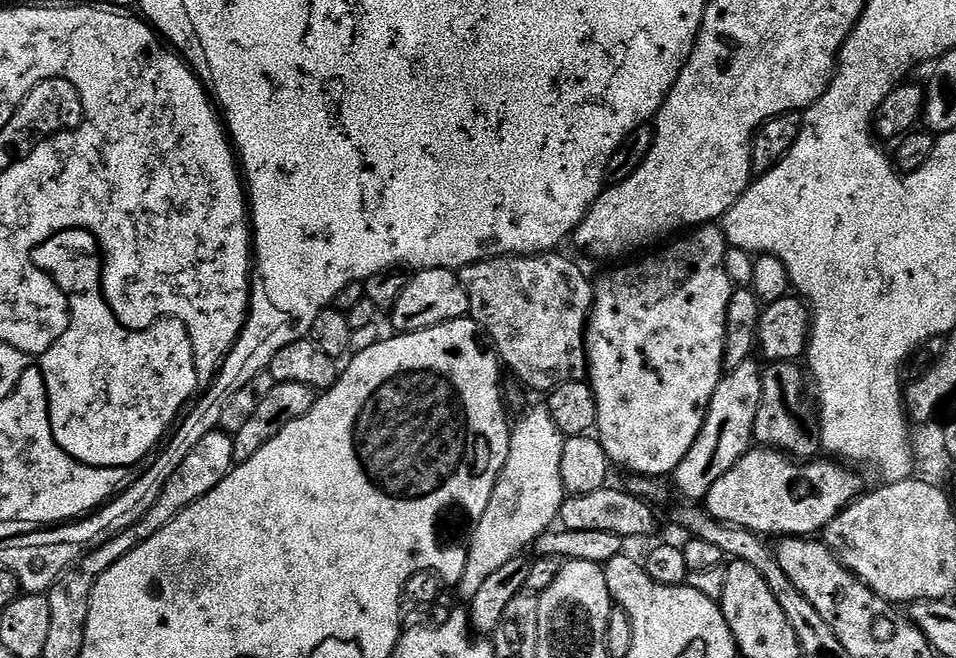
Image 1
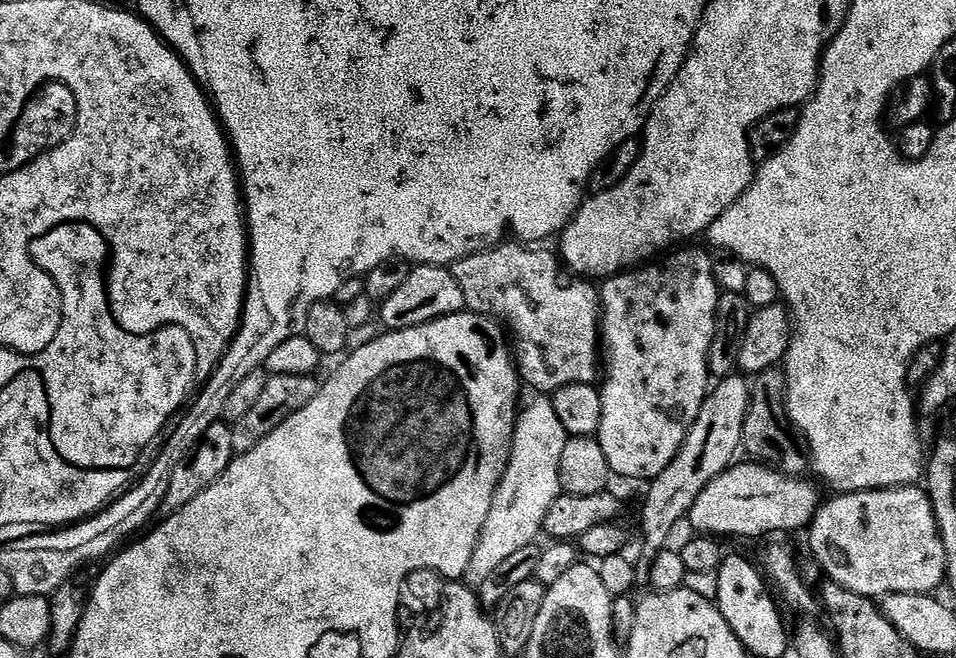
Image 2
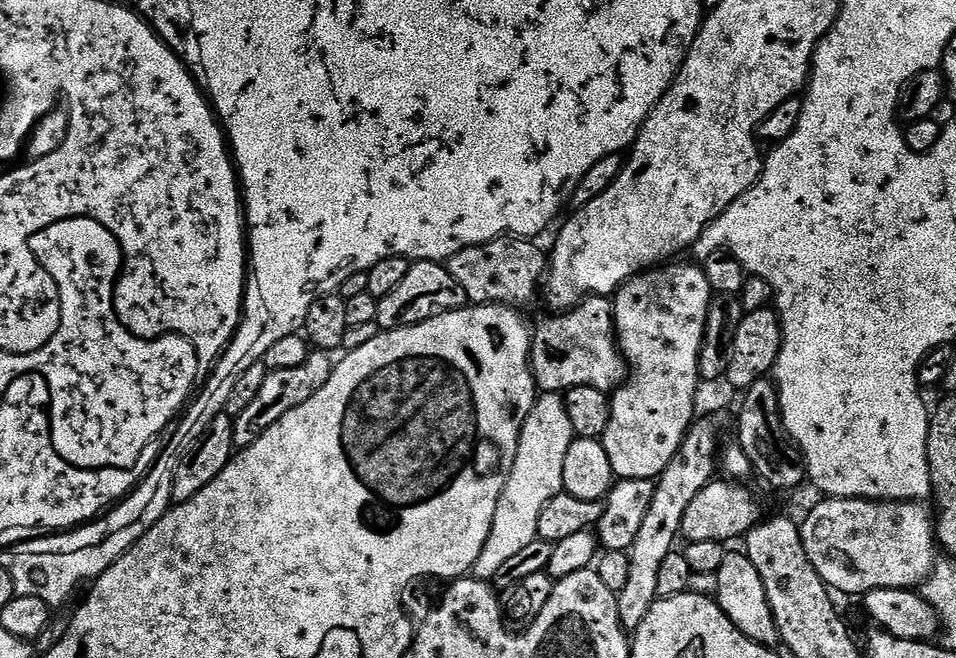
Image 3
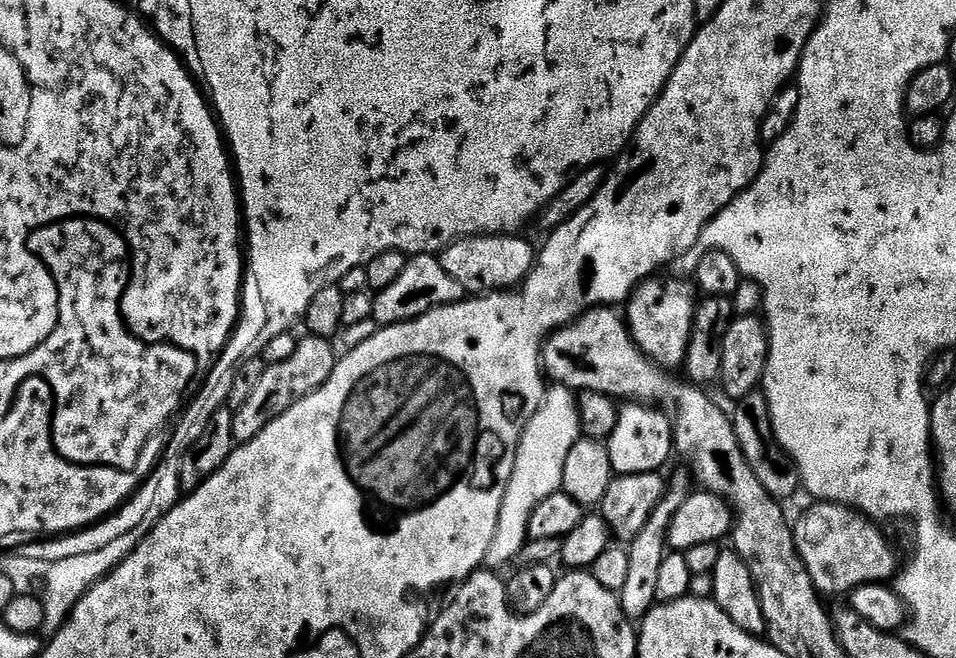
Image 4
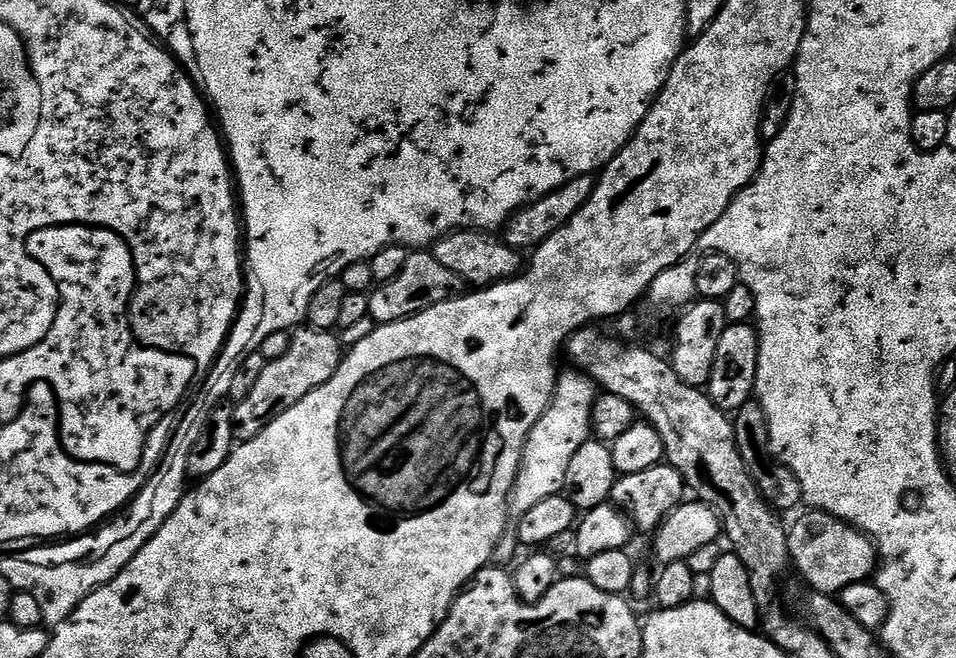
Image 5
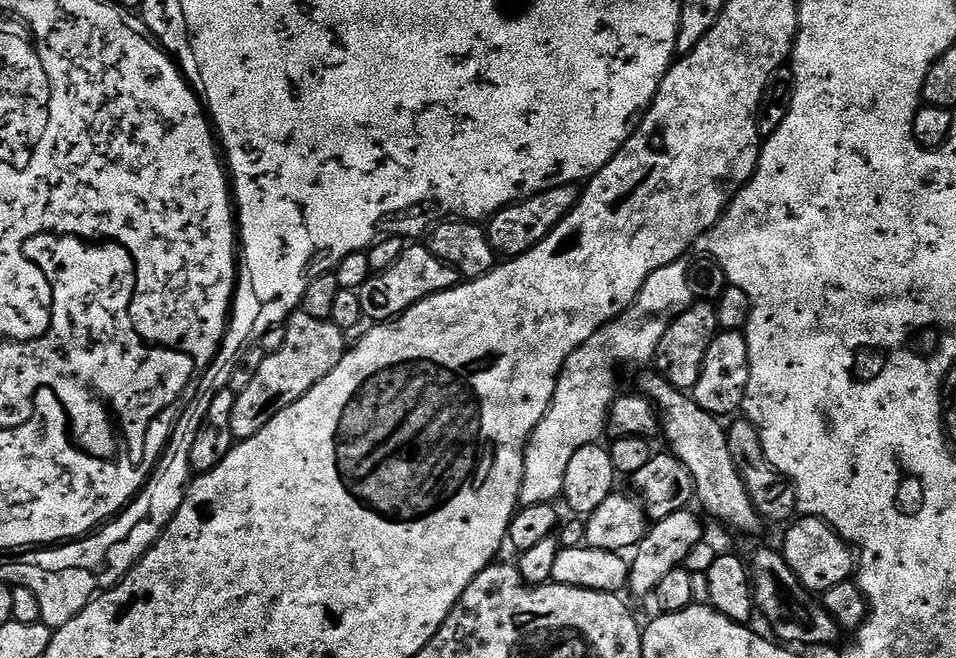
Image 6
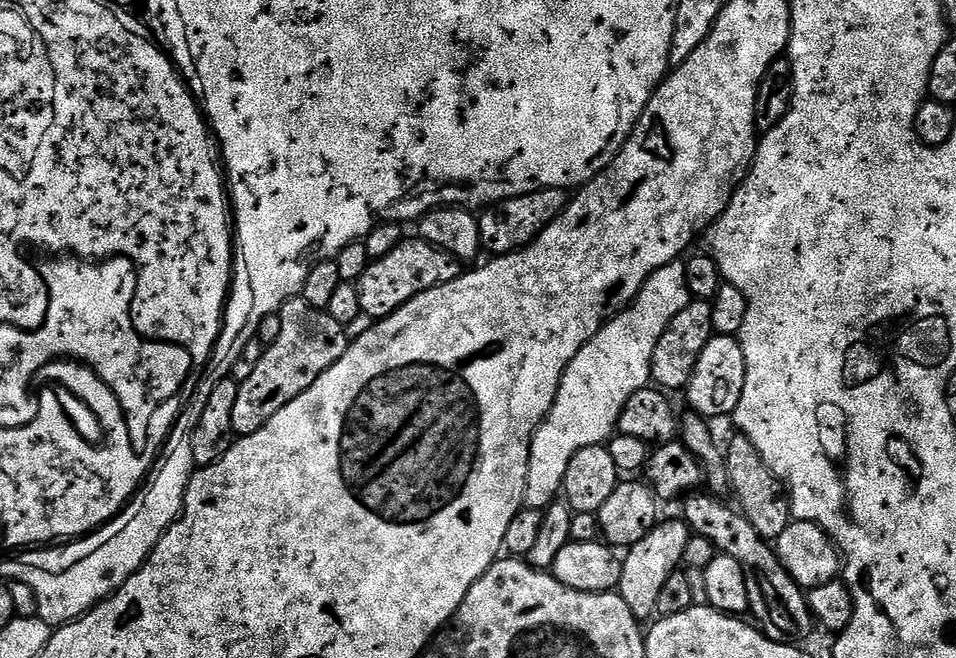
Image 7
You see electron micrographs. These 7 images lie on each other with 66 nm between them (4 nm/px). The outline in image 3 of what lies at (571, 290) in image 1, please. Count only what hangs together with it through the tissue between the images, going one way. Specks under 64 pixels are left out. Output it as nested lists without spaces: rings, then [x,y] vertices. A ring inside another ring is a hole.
[[[501,238],[470,246],[446,262],[450,274],[462,282],[462,290],[466,290],[472,304],[505,304],[517,310],[524,310],[536,291],[541,291],[549,264],[546,252],[528,238]],[[587,295],[575,307],[561,311],[556,316],[548,316],[540,325],[535,325],[532,334],[532,354],[530,363],[532,376],[540,392],[559,392],[561,394],[574,386],[594,386],[609,394],[624,383],[629,371],[616,342],[616,323],[612,313],[612,300],[607,296]]]

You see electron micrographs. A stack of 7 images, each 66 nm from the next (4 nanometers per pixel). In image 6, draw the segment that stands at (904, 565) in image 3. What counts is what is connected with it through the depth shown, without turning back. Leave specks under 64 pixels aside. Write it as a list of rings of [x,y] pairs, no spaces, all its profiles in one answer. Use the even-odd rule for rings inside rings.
[[[801,515],[787,525],[782,555],[785,562],[794,570],[803,588],[813,594],[822,594],[838,582],[846,582],[854,572],[854,552],[848,541],[817,516]],[[789,527],[789,528],[788,528]]]

